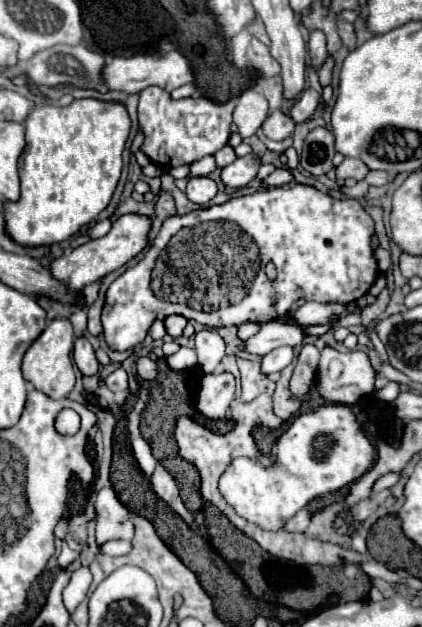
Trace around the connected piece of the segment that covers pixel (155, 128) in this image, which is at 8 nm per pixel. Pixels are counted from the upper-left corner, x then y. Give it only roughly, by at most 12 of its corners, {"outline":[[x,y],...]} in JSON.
{"outline":[[139,94],[141,150],[167,168],[229,140],[235,98]]}

